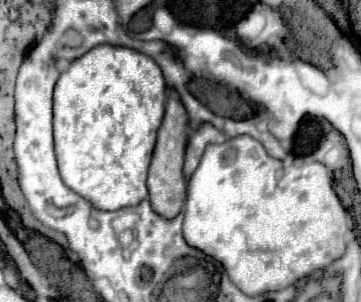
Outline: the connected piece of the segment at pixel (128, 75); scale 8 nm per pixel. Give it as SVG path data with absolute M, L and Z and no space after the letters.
M98 45L72 61L53 93L54 147L64 183L100 211L134 207L146 199L146 175L164 105L162 71L144 53Z

